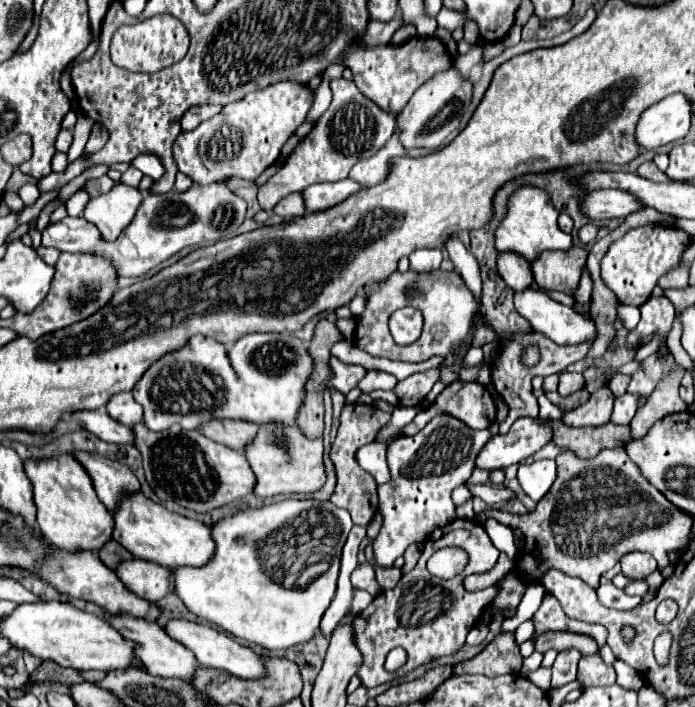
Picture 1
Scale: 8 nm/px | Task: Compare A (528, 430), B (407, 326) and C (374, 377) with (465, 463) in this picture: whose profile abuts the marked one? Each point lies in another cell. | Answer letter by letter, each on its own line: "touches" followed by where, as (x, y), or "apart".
A: touches (479, 451)
B: apart
C: apart

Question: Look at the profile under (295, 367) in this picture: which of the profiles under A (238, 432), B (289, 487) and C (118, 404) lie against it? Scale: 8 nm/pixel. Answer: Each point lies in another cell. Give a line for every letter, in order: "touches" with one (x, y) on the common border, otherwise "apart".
A: touches (230, 419)
B: touches (277, 424)
C: touches (139, 403)

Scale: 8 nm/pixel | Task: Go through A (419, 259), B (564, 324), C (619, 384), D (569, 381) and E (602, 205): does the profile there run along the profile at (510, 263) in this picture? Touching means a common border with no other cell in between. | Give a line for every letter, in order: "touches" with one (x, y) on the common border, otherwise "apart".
A: apart
B: touches (523, 290)
C: apart
D: apart
E: apart

